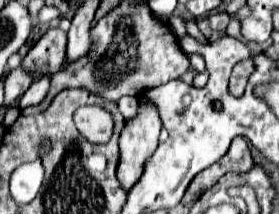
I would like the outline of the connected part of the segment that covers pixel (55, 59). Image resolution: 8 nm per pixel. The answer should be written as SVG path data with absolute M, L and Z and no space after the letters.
M61 28L47 30L25 54L21 68L35 78L57 74L65 66L65 42L67 34Z

